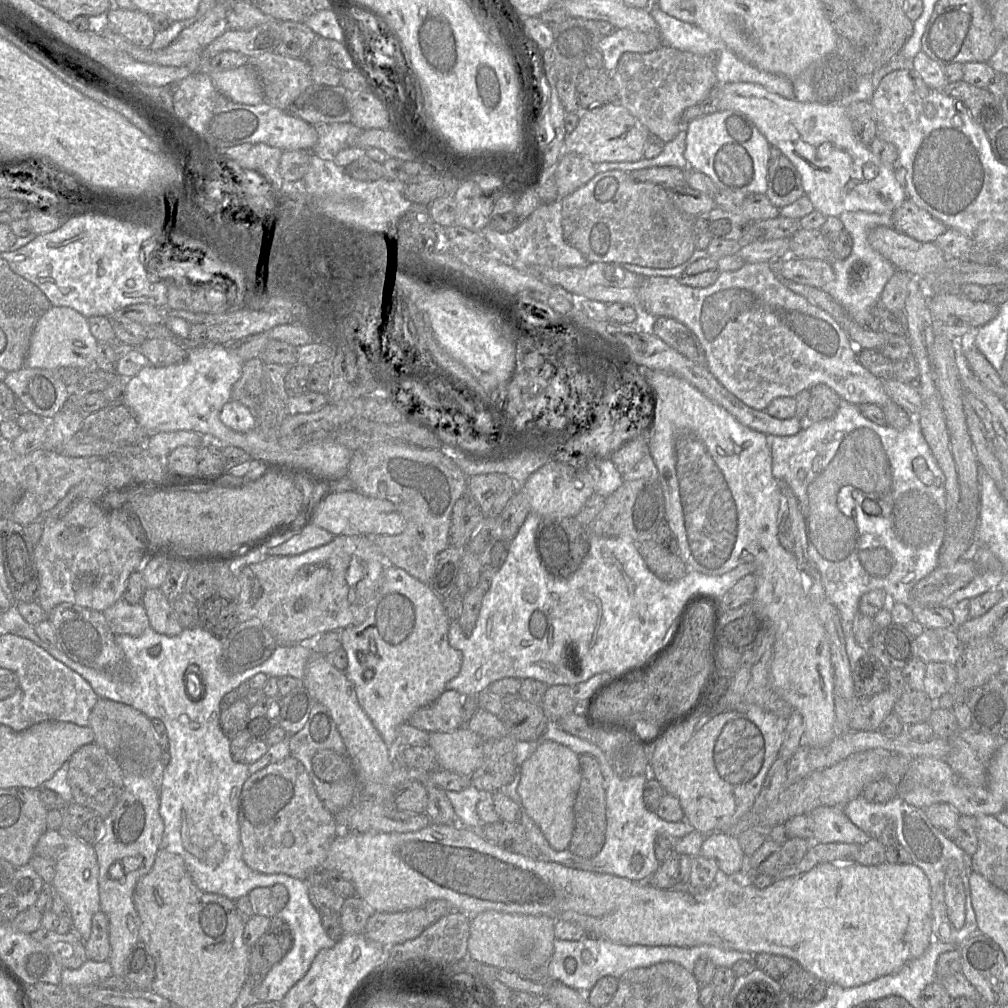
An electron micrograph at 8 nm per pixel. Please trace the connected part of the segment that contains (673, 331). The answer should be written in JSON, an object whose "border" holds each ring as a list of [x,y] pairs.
{"border":[[[643,317],[652,324],[652,333],[689,360],[707,366],[707,358],[696,335],[683,323],[671,317]]]}

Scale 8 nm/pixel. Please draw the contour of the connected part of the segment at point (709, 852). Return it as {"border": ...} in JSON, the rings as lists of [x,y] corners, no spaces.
{"border":[[[714,832],[706,835],[702,844],[701,855],[716,862],[721,876],[730,876],[741,870],[745,854],[736,836]]]}

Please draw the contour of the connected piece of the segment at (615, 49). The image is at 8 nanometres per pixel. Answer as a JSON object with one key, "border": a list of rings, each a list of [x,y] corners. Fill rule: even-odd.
{"border":[[[616,29],[612,35],[601,38],[599,49],[603,56],[604,69],[607,72],[613,72],[624,53],[649,53],[661,45],[659,33],[649,34],[628,29]]]}

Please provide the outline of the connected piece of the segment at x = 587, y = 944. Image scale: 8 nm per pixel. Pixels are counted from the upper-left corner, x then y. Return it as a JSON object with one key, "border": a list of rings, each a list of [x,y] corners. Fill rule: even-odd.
{"border":[[[585,936],[576,941],[555,939],[553,946],[553,955],[543,970],[553,981],[560,982],[584,994],[589,992],[596,982],[605,976],[619,979],[629,970],[649,967],[658,963],[677,963],[686,970],[693,972],[696,961],[702,957],[709,959],[716,968],[732,968],[737,961],[753,960],[754,956],[749,952],[724,949],[713,945],[695,947],[623,945],[594,936]],[[585,949],[592,954],[591,960],[588,962],[584,962],[581,958],[581,953]]]}

